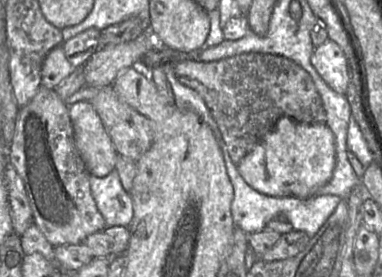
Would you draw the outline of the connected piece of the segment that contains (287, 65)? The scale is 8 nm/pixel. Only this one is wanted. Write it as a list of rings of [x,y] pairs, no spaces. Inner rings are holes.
[[[156,44],[140,59],[137,66],[148,72],[164,63],[171,63],[177,79],[202,97],[235,164],[238,164],[283,116],[300,123],[325,123],[324,106],[310,75],[286,57],[250,52],[202,62],[193,60],[193,57],[186,53],[167,50]]]

